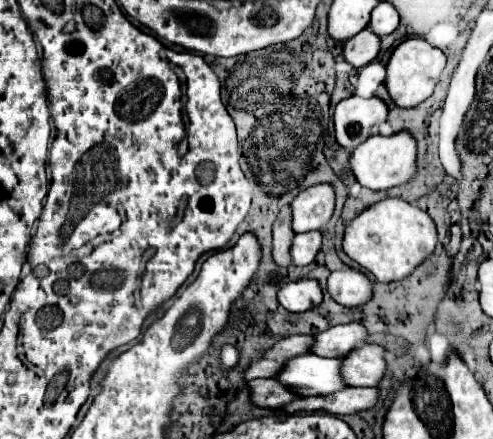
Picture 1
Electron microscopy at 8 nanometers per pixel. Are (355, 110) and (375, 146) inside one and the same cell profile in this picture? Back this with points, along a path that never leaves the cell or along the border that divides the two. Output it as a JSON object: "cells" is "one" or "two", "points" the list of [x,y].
{"cells":"two","points":[[350,153],[353,153],[353,150],[355,150],[357,146],[360,146],[363,142],[365,142],[365,140],[368,140],[371,136],[379,135]]}

